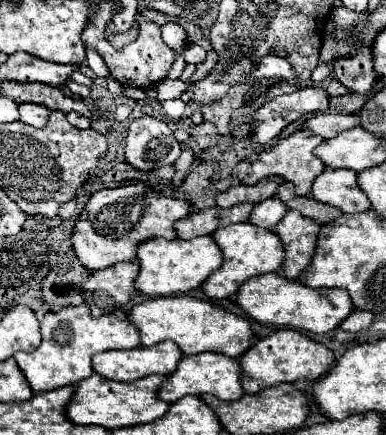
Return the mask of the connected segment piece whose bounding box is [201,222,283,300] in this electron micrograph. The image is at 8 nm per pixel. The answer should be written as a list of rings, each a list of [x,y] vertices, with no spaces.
[[[249,222],[231,224],[231,226],[225,226],[221,230],[215,230],[213,240],[219,246],[219,250],[223,252],[223,264],[201,286],[205,296],[209,296],[213,300],[229,298],[231,294],[237,292],[237,288],[247,278],[277,272],[279,266],[283,264],[283,244],[279,244],[279,240],[275,238],[275,232],[257,228],[257,226],[249,224]]]

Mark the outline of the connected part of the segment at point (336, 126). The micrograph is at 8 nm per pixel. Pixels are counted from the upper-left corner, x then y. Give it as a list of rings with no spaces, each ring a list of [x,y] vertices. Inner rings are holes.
[[[317,114],[311,116],[303,122],[301,130],[309,130],[315,136],[321,136],[323,140],[333,138],[335,134],[347,130],[347,128],[355,128],[359,126],[359,118],[357,116],[341,116],[341,114]]]

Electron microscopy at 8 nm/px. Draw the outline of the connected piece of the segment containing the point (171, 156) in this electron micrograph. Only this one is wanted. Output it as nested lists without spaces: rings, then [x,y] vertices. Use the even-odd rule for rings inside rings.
[[[153,116],[131,120],[125,136],[125,160],[137,170],[155,170],[175,164],[181,146],[171,128]]]

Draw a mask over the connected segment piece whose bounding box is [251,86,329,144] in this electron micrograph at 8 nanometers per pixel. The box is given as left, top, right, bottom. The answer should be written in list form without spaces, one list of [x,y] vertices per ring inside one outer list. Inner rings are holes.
[[[307,86],[291,94],[277,96],[265,102],[257,112],[251,126],[253,138],[259,144],[267,144],[279,136],[279,132],[295,122],[299,116],[317,114],[329,110],[329,96],[323,88]]]

